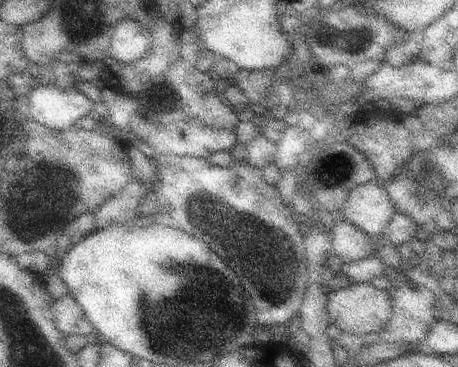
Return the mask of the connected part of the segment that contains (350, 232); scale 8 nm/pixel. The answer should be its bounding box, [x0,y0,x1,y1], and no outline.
[330,220,378,264]

